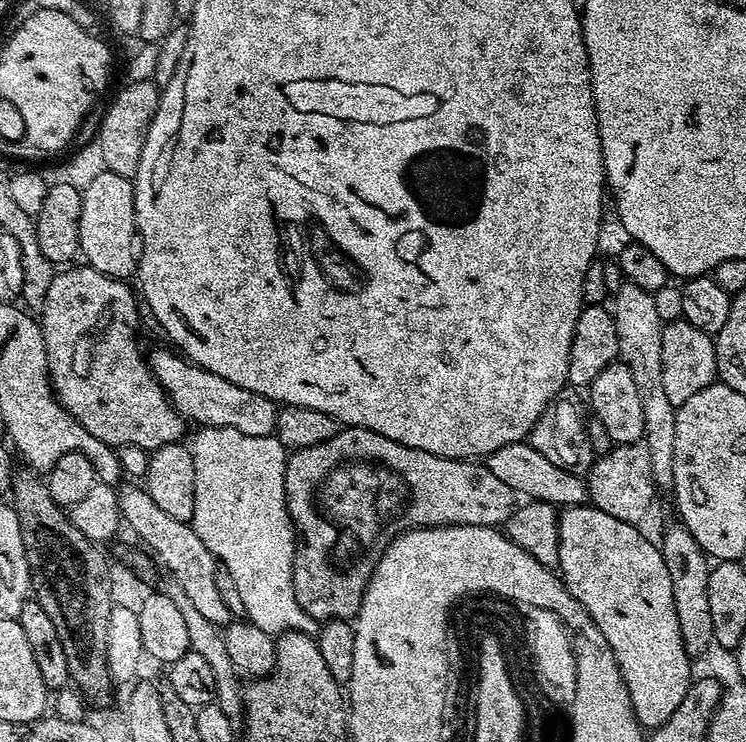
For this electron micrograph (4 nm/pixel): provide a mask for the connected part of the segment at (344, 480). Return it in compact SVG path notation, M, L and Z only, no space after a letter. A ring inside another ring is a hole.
M351 426L341 427L337 436L318 446L297 448L289 455L286 498L292 527L302 541L294 558L294 594L302 610L318 622L355 617L380 555L400 533L409 528L442 528L445 524L495 528L505 524L518 506L518 493L490 474L487 463L435 456L402 446L374 430Z

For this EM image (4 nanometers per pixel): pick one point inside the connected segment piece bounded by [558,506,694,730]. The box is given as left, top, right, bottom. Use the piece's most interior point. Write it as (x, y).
(621, 579)

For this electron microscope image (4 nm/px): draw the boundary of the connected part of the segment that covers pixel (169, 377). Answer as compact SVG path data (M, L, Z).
M156 348L150 352L150 363L156 381L163 386L168 401L175 406L181 416L191 423L193 420L196 426L233 428L242 430L242 434L255 436L270 436L275 433L278 411L276 401L262 394L254 394L250 390L242 390L234 386L234 382L226 382L226 378L218 378L218 374L199 368L197 364L185 359L179 351L168 348Z

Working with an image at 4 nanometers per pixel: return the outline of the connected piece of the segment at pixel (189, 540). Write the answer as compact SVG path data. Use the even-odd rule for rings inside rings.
M136 482L126 484L118 492L123 523L127 527L128 524L132 527L133 534L142 543L149 544L149 546L144 546L150 549L159 567L161 564L176 579L173 581L190 597L191 605L195 606L208 621L218 626L233 623L234 617L230 614L230 610L226 610L226 602L222 602L222 598L218 595L218 582L216 581L218 561L210 554L210 550L206 550L206 542L198 538L198 534L193 530L189 521L170 518L166 510L161 510L158 502L150 498L147 487Z

